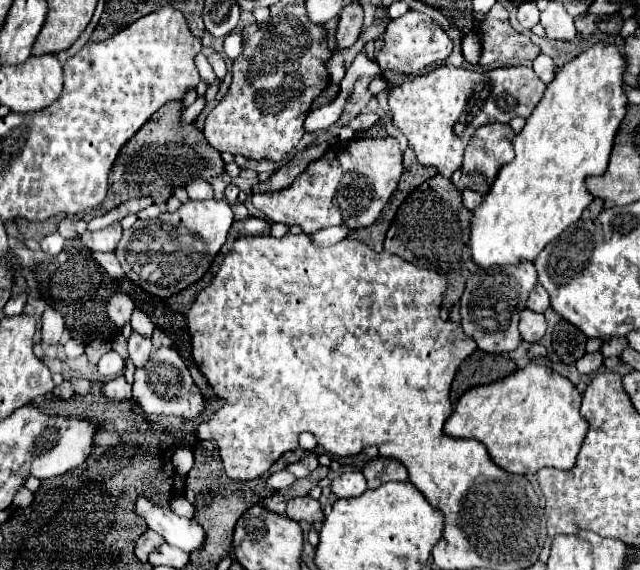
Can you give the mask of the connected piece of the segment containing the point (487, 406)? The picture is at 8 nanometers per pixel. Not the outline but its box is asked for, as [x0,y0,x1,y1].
[444,364,588,474]

